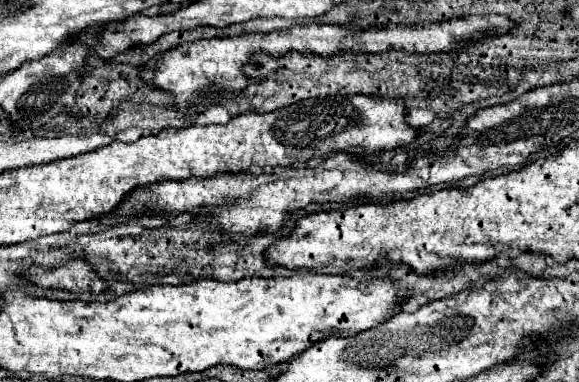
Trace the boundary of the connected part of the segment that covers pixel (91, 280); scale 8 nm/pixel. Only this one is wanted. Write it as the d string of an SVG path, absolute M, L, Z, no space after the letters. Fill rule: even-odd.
M68 260L68 266L62 266L52 272L34 266L32 276L26 278L44 288L62 288L70 292L84 292L92 288L92 292L98 294L106 288L106 282L98 278L98 274L90 268L86 260Z

